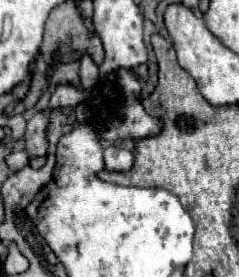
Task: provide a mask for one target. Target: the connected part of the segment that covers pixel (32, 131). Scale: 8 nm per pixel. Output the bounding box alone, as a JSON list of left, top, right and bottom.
[25,113,49,157]

